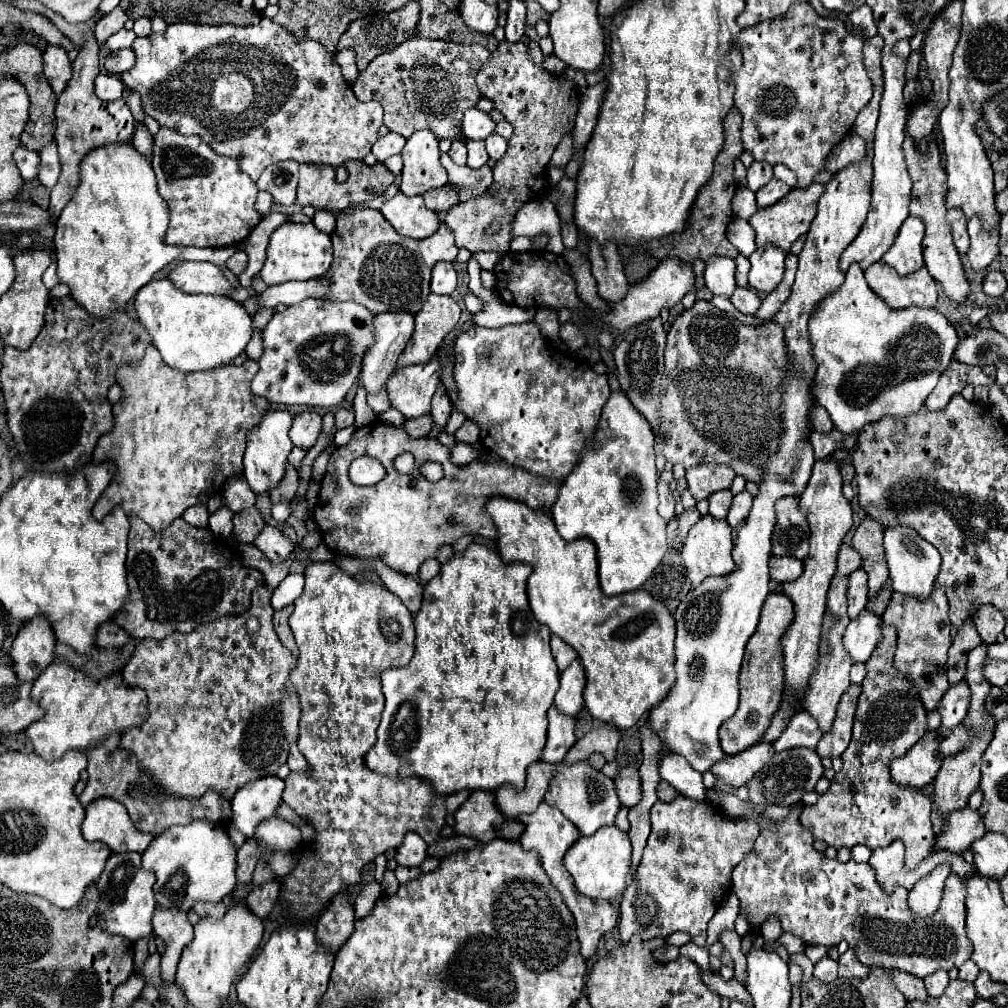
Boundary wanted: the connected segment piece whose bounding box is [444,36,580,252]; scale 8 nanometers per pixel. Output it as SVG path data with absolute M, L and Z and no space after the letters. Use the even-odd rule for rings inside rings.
M524 36L520 42L500 42L498 48L490 54L488 62L476 74L478 90L484 98L494 102L494 108L502 112L504 120L514 126L514 134L508 140L506 154L494 166L494 182L492 186L478 198L460 202L450 208L446 214L446 224L452 228L456 236L458 248L468 248L470 252L480 250L506 250L510 246L508 226L514 220L512 206L514 202L526 202L540 194L544 186L546 166L558 146L558 142L574 130L574 120L580 104L578 88L566 80L564 76L556 76L546 72L528 56L528 38ZM500 220L502 230L492 238L492 242L484 242L484 226L488 222Z

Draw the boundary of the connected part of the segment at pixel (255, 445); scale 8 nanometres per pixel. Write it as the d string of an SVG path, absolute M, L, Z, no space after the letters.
M274 410L274 412L266 412L264 418L248 432L246 454L244 454L244 478L256 494L264 494L272 490L274 486L278 486L280 478L284 476L288 462L286 458L294 448L294 444L288 438L290 426L292 426L292 414L286 410Z

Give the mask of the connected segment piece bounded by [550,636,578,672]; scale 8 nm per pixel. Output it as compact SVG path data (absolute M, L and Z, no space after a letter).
M552 636L550 644L552 644L552 654L554 654L554 658L556 658L556 664L558 664L558 670L560 670L560 672L566 670L566 668L578 658L576 652L574 652L572 648L568 648L568 644L566 644L564 640Z

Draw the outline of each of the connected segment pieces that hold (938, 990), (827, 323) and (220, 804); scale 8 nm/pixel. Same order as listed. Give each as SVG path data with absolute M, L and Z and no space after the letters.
M938 970L938 972L930 974L928 978L924 978L924 984L926 984L926 990L930 996L942 996L948 982L950 982L950 978L948 978L946 970Z
M852 264L846 272L844 284L812 310L810 322L812 358L816 362L816 400L824 406L834 426L848 434L862 430L864 424L876 422L882 416L908 416L924 406L924 400L934 390L940 374L954 358L958 336L954 326L936 308L904 308L888 310L884 302L868 288L864 270Z
M110 734L106 740L86 750L90 778L84 792L80 794L82 806L88 806L98 798L118 800L120 804L126 806L134 826L140 832L148 832L154 836L162 834L166 828L174 824L190 824L192 820L228 822L228 818L232 818L230 802L214 790L208 790L202 798L182 798L182 796L166 794L166 790L156 786L156 782L144 772L144 768L140 766L140 760L132 752L120 748L120 738L122 738L120 734Z

